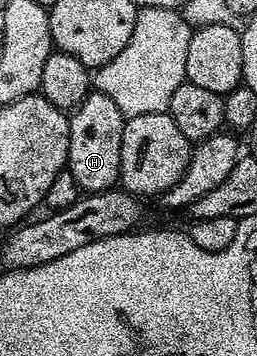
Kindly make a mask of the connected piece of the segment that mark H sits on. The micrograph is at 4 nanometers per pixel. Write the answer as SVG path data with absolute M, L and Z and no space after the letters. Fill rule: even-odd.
M91 90L69 114L67 166L84 193L108 190L120 178L121 145L126 118L108 95Z

